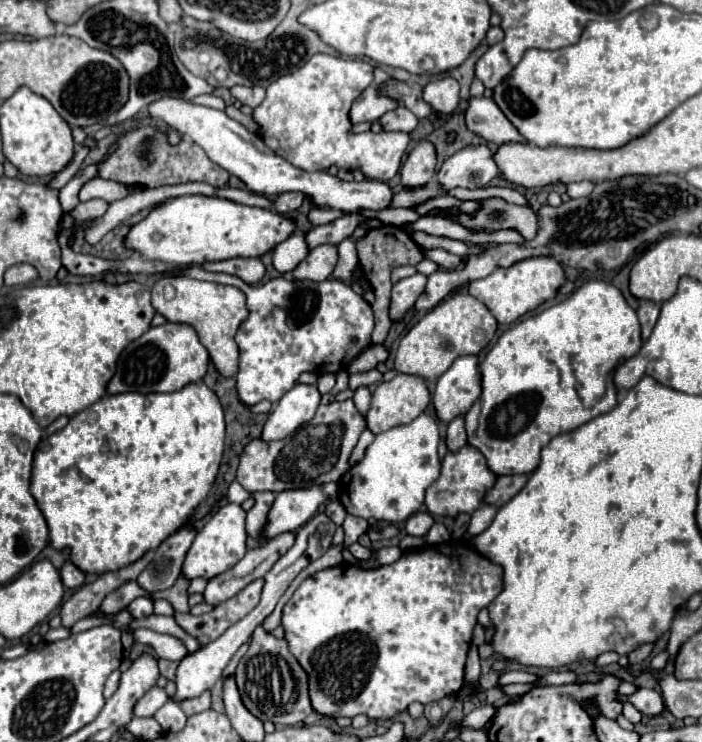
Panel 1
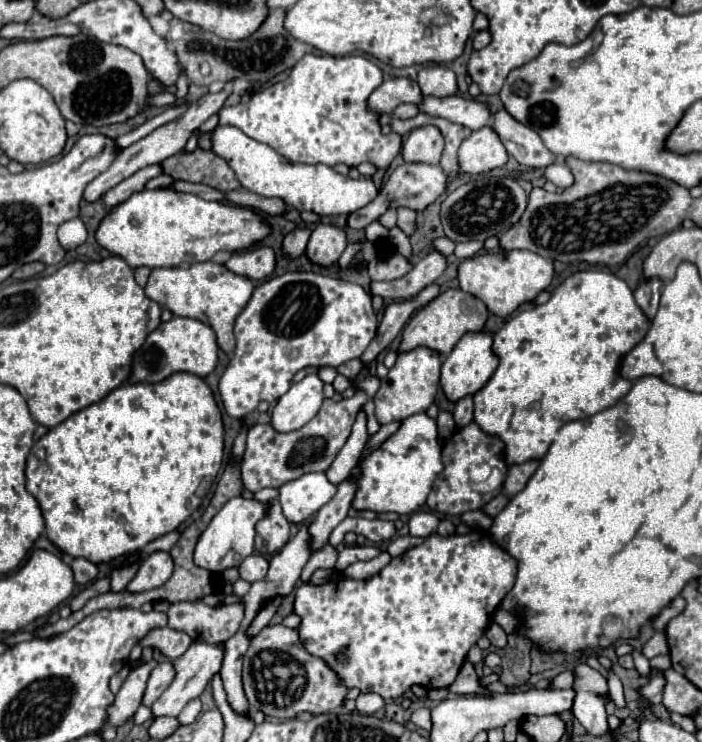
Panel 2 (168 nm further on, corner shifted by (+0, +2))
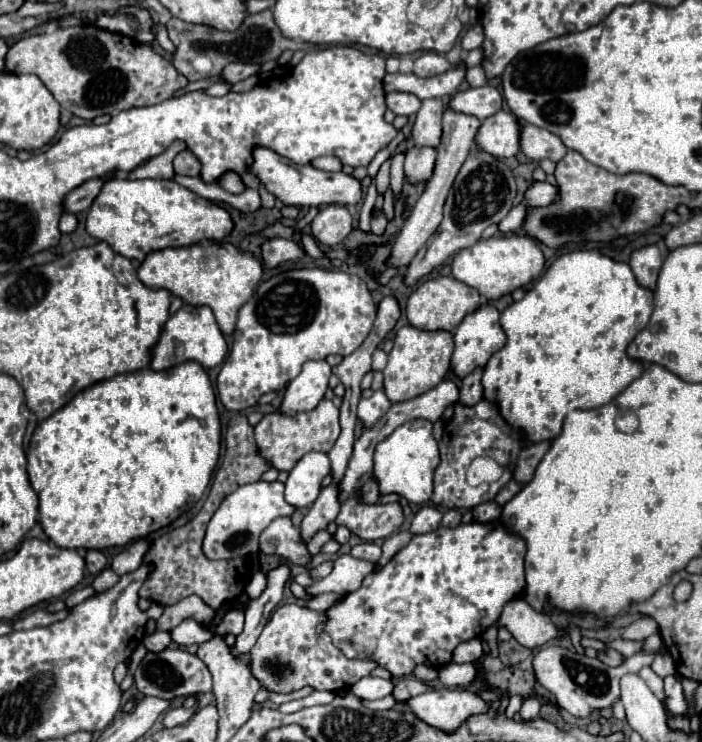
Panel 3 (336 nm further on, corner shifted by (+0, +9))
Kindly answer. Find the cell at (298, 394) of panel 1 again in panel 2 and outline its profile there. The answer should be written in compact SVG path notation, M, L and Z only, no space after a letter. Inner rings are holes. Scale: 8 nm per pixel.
M317 373L303 377L299 383L293 383L289 391L277 401L271 413L271 425L281 431L301 429L311 421L323 403L323 381Z

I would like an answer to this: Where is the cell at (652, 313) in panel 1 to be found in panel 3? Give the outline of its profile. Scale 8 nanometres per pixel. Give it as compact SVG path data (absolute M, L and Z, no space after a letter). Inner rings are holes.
M645 246L631 254L629 266L637 278L637 284L649 290L655 290L659 270L663 266L663 252L657 246Z

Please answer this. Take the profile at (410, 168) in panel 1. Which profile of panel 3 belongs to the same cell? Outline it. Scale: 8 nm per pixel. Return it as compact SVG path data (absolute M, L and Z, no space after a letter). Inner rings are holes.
M429 98L421 102L421 110L417 112L411 140L415 146L431 146L437 148L441 142L441 114L445 106L441 98Z

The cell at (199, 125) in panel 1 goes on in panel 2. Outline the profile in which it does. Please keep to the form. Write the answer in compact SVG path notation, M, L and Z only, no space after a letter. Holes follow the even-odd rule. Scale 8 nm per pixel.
M215 127L211 151L229 163L245 189L263 197L279 197L285 201L285 205L297 211L311 211L317 215L351 215L353 211L369 205L379 191L371 179L355 181L351 177L339 175L327 165L291 163L275 149L247 137L237 127Z

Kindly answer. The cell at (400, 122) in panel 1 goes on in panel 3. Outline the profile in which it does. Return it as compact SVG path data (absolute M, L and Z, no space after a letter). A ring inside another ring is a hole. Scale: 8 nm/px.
M391 92L387 94L387 108L393 110L395 114L403 114L403 116L411 116L419 110L421 100L413 94L407 92Z

